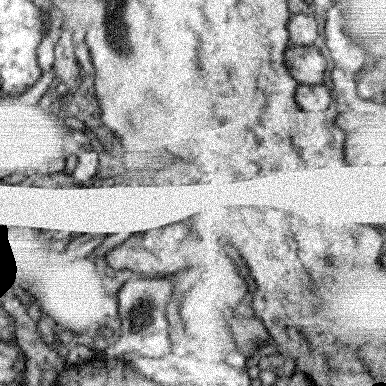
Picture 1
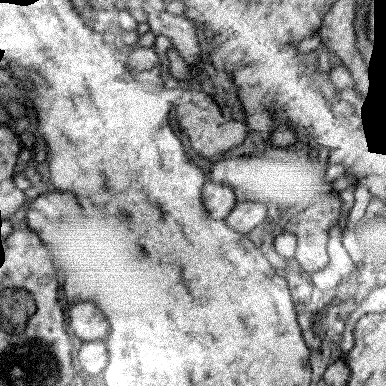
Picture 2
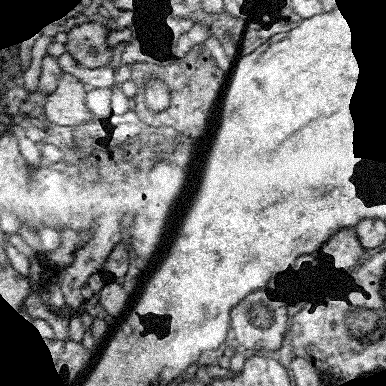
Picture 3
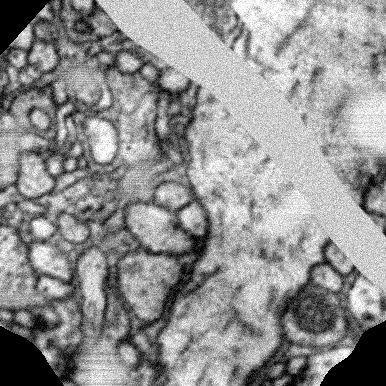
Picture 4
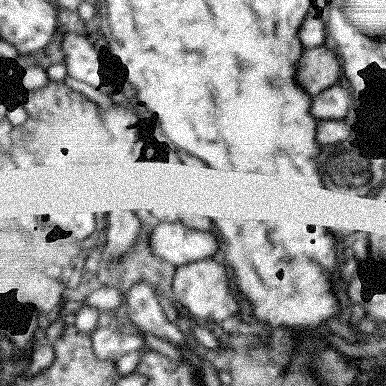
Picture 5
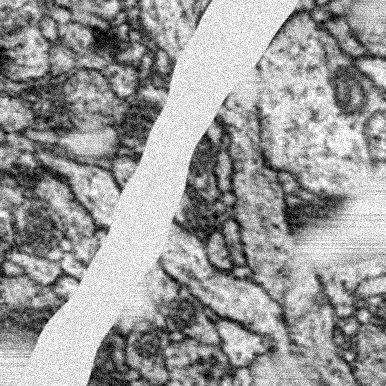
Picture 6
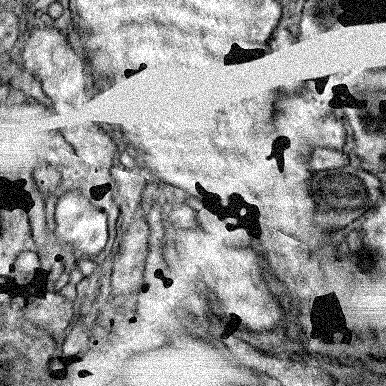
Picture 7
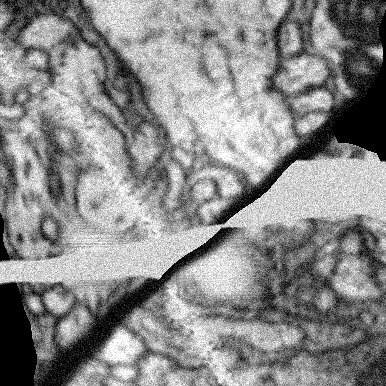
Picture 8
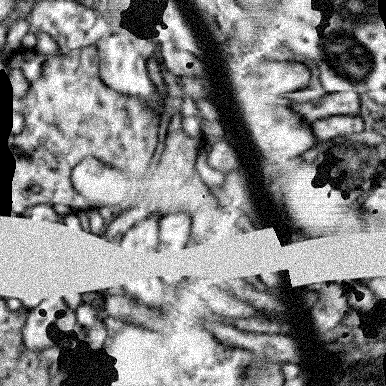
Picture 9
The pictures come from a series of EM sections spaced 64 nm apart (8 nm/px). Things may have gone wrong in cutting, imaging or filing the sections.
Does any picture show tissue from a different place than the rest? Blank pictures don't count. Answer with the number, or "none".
6

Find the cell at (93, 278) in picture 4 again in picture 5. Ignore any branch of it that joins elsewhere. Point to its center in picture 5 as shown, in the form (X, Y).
(142, 308)

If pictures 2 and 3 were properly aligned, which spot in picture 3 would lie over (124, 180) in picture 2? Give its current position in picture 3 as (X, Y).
(194, 273)

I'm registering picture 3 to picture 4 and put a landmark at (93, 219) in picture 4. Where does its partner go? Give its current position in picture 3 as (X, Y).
(116, 168)

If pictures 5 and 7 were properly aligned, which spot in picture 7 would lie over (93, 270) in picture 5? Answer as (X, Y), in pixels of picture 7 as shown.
(107, 283)

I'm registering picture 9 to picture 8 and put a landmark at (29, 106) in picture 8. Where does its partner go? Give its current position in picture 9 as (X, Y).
(33, 108)

